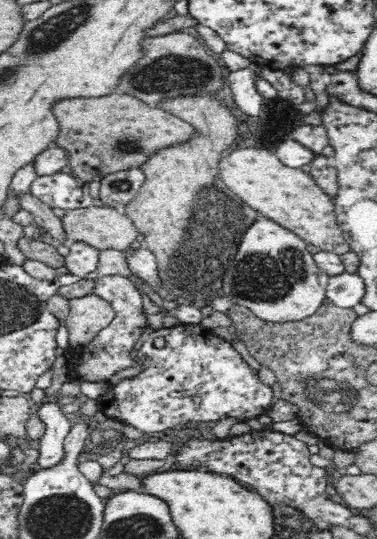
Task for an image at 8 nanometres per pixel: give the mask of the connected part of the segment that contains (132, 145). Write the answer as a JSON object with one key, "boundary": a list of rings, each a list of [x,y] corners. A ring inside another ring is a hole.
{"boundary":[[[117,91],[103,97],[59,99],[53,103],[51,114],[59,124],[59,135],[53,146],[67,149],[68,163],[65,170],[79,181],[87,183],[100,182],[105,175],[115,171],[141,167],[153,152],[183,143],[195,135],[193,128],[185,121],[175,118],[157,106],[147,106],[141,100]]]}

